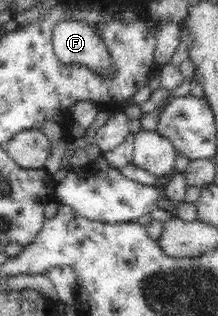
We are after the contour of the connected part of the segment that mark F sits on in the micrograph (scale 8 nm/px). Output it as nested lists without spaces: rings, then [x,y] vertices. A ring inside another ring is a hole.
[[[61,20],[52,34],[54,52],[61,63],[89,67],[103,77],[112,75],[111,55],[93,26],[77,20]]]

